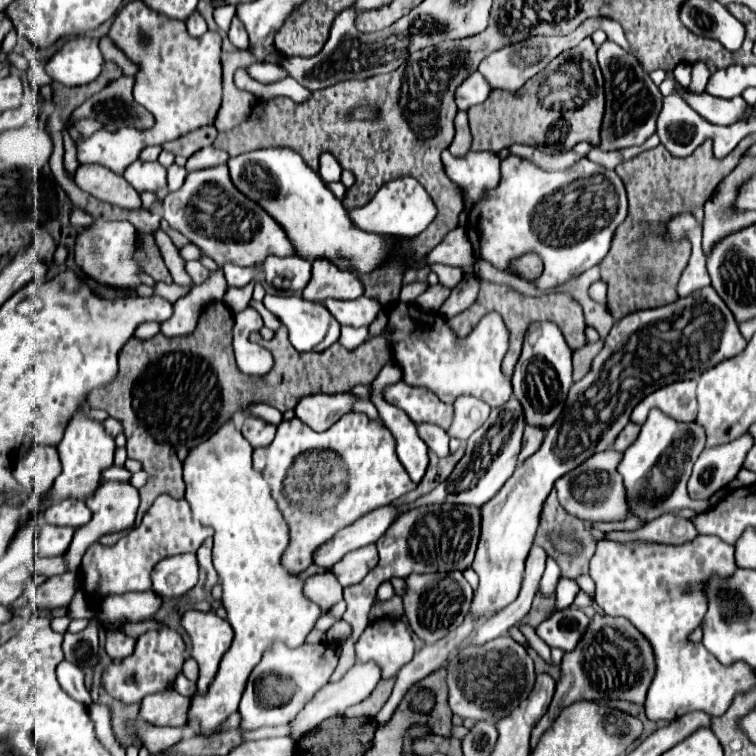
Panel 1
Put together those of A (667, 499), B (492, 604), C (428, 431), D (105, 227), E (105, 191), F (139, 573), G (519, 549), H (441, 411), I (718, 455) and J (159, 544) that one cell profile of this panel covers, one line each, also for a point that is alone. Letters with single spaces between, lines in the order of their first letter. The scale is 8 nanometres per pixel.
A
B G
C
D
E
F J
H
I

